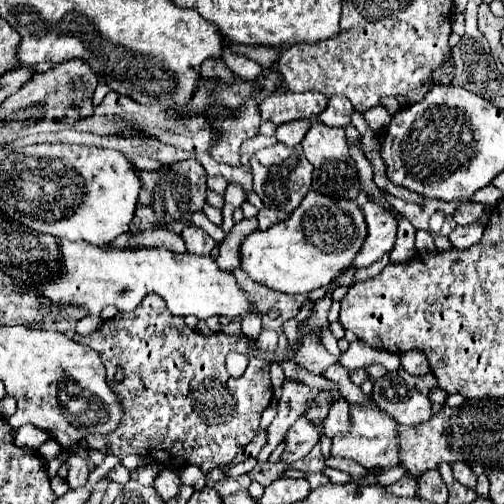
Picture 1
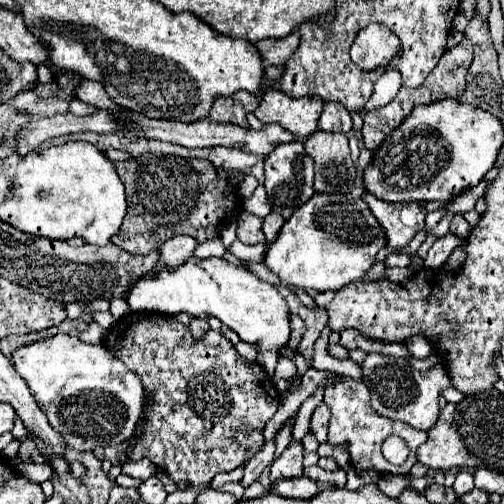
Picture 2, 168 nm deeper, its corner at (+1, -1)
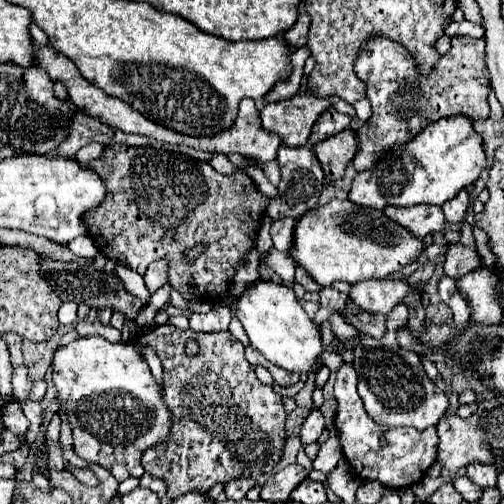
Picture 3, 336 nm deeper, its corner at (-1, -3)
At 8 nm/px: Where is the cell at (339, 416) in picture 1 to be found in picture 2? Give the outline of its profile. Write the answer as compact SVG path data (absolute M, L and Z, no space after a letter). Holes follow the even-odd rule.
M321 404L311 416L309 432L313 432L319 442L325 442L327 440L327 426L329 426L329 408L325 408L325 404Z

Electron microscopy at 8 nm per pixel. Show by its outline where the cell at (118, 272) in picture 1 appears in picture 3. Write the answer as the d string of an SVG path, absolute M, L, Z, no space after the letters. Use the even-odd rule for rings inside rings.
M255 280L247 284L239 296L225 294L225 298L213 300L213 306L227 306L243 324L249 346L259 350L271 364L303 374L321 366L321 332L303 312L293 288L277 282Z

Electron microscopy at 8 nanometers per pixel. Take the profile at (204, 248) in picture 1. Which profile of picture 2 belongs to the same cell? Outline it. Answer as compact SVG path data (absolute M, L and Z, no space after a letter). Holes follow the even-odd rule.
M175 236L175 238L167 240L159 248L159 260L153 266L153 272L159 274L163 268L173 270L173 268L183 266L191 258L195 246L197 246L197 242L191 236Z

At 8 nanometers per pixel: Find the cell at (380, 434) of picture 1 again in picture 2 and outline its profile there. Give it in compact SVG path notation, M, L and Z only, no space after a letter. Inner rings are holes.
M341 376L333 386L325 388L325 404L331 410L331 420L329 420L329 442L331 444L347 444L347 450L351 454L351 466L355 470L375 470L379 474L409 474L411 466L417 462L417 448L427 440L427 432L419 432L411 428L405 422L397 420L385 420L377 416L369 408L369 390L361 380L353 380L349 376ZM397 434L409 444L409 458L401 466L393 466L387 462L381 454L381 444L385 442L387 436Z

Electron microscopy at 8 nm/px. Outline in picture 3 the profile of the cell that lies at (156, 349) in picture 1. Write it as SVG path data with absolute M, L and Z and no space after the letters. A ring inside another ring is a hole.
M151 326L131 338L131 344L143 356L143 348L153 348L161 358L165 372L165 404L171 410L171 434L167 442L159 442L151 450L143 452L141 464L151 476L163 478L167 482L167 496L179 498L187 492L209 492L217 482L229 482L239 476L259 478L273 470L279 462L285 446L285 406L273 388L259 382L253 366L243 356L243 344L229 332L193 332L177 330L173 326ZM195 338L201 344L201 352L193 358L185 354L185 342Z

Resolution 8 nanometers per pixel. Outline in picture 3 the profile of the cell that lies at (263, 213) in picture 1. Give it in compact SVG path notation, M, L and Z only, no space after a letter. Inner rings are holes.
M283 218L271 224L271 238L277 250L289 252L291 240L293 240L293 228L295 228L295 218Z

